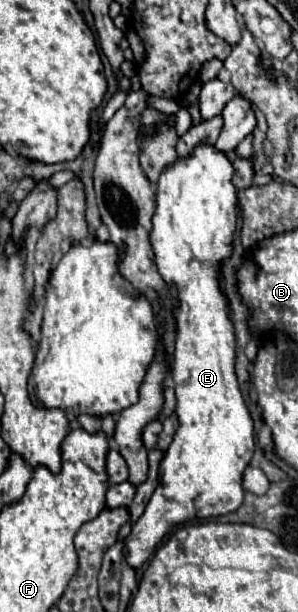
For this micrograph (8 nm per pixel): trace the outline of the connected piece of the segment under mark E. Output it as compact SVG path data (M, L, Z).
M199 142L189 156L181 156L173 164L169 164L157 180L157 208L153 214L153 228L149 232L149 240L153 246L159 274L167 284L177 284L181 302L181 306L175 308L177 338L171 362L171 376L177 396L175 414L179 418L179 428L161 460L159 486L153 492L143 516L133 524L131 534L125 538L127 564L131 568L139 568L143 562L147 562L157 550L159 542L173 528L193 520L207 520L235 512L243 502L241 476L249 466L255 450L253 420L243 402L233 370L235 336L229 320L227 300L217 284L217 266L231 252L231 240L237 222L237 188L233 184L233 176L235 166L227 158L227 154L219 152L209 142Z

